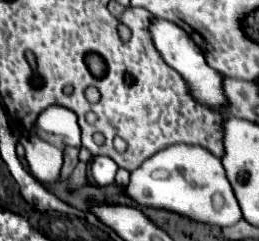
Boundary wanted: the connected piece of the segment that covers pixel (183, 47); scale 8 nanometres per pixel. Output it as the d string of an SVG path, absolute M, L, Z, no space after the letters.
M155 18L153 24L151 24L151 34L153 34L153 42L155 42L159 54L163 56L163 60L187 80L193 96L201 104L207 104L211 108L219 108L219 106L225 104L225 94L223 94L223 88L221 88L221 74L217 70L211 70L211 66L203 60L203 52L199 52L199 46L187 36L187 32L179 30L169 20Z

